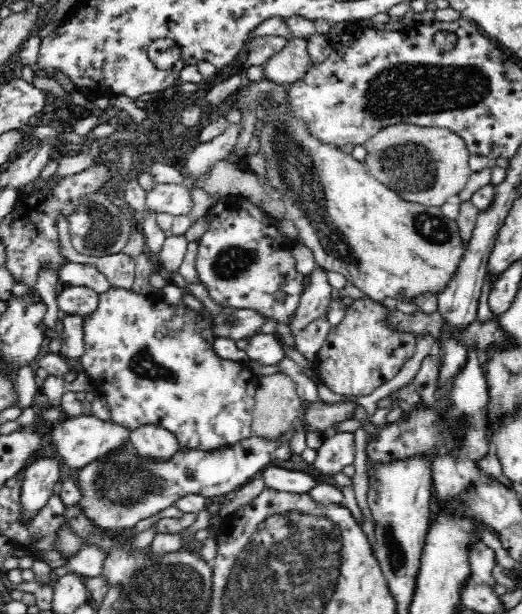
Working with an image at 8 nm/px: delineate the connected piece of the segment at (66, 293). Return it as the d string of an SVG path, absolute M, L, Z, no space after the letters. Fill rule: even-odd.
M66 285L58 289L56 300L61 314L79 312L85 315L97 308L98 292L86 286Z

